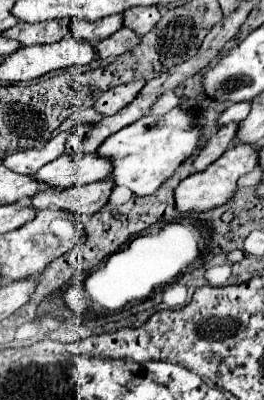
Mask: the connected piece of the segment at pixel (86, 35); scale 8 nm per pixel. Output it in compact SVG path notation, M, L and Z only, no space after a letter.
M104 17L100 21L76 21L72 19L72 35L82 39L82 41L90 41L92 45L96 45L96 39L102 41L104 37L110 37L112 33L116 33L118 29L122 29L122 19L124 17Z

